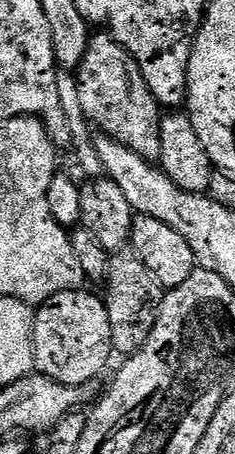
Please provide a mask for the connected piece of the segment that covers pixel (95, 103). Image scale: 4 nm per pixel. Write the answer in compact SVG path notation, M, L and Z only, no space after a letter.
M98 30L91 35L84 62L76 73L79 84L81 105L84 114L99 133L111 136L116 142L136 150L140 158L151 162L161 161L160 122L164 112L158 99L148 90L144 74L120 42L105 30Z

